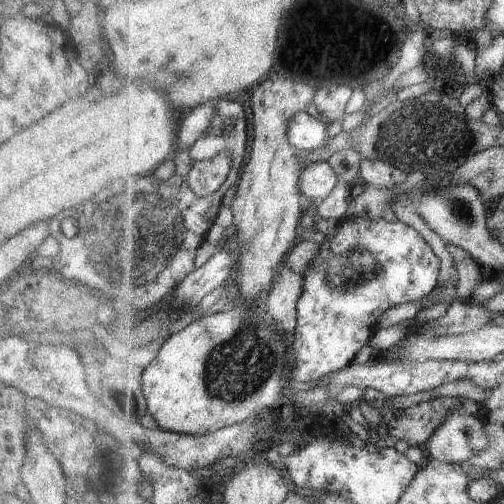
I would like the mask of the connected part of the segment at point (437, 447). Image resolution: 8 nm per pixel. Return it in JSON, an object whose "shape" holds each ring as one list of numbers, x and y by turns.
{"shape":[[455,412,431,438,430,459,458,464,469,461,491,447,491,438,483,418]]}

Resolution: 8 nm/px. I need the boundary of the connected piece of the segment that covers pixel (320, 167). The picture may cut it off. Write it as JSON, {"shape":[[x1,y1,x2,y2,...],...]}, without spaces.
{"shape":[[330,162,311,163,306,166,301,178,302,192,319,203,334,192,338,182,338,174]]}

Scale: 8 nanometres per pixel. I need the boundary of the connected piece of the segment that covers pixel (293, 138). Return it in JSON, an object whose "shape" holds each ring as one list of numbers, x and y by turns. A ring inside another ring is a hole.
{"shape":[[306,111,301,112,289,124,289,139,301,151,322,148,330,140,328,122,322,118,314,118]]}

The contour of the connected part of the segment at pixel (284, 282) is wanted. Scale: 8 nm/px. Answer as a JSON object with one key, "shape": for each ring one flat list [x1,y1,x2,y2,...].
{"shape":[[284,267,274,281,267,312,274,316,278,326,288,334,297,329,299,302,305,289,305,276]]}

